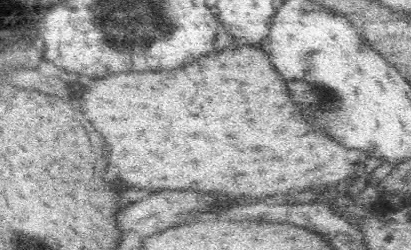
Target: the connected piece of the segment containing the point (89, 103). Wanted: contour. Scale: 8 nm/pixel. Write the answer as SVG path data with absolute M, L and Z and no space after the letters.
M237 48L235 52L225 50L219 52L211 58L199 58L189 66L177 68L177 70L159 70L159 72L129 72L129 74L113 74L107 78L95 78L93 84L87 88L79 90L79 102L85 112L85 116L93 122L93 128L101 132L105 138L105 148L107 148L107 160L109 166L117 168L117 180L125 188L151 188L151 190L183 190L183 192L213 192L221 194L229 200L239 200L243 202L245 196L257 198L257 196L275 196L275 194L289 194L291 190L311 190L311 188L327 187L345 181L347 178L356 177L367 170L370 154L363 154L359 150L347 150L339 144L335 144L331 138L321 136L321 132L315 132L311 126L305 124L305 120L299 114L299 108L291 100L283 78L271 68L269 58L263 50L259 48Z

